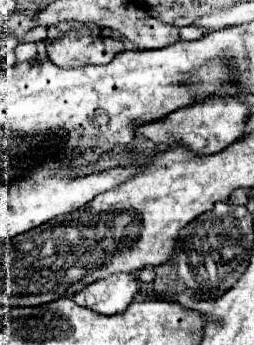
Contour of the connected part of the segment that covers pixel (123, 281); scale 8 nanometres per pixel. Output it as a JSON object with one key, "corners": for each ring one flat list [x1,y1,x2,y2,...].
{"corners":[[114,273,106,279,98,279,74,295,74,301,102,315,116,315,126,311,140,291,138,279,130,273]]}

